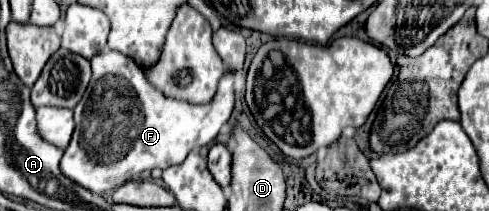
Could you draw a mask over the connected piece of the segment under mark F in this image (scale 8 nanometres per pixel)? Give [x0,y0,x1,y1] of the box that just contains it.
[61,51,235,195]

